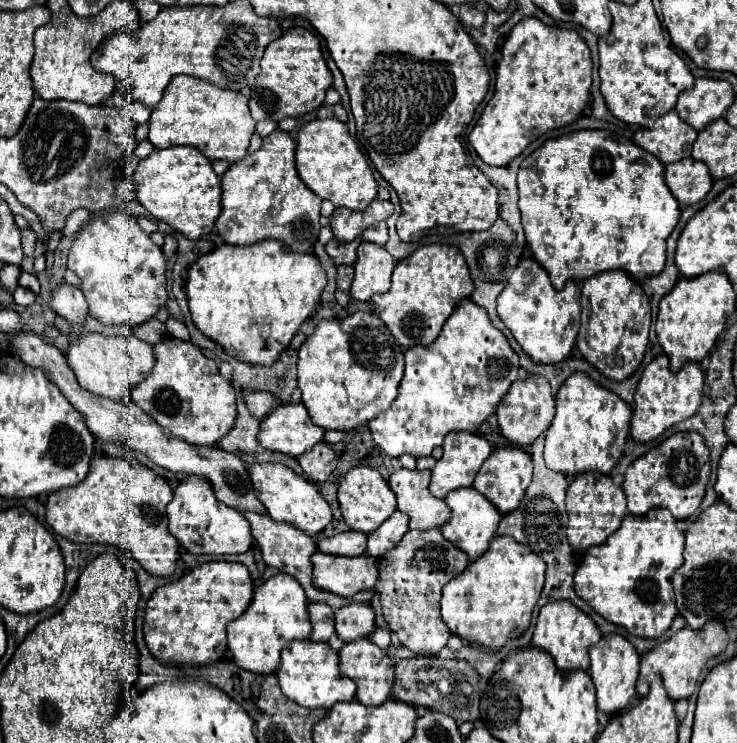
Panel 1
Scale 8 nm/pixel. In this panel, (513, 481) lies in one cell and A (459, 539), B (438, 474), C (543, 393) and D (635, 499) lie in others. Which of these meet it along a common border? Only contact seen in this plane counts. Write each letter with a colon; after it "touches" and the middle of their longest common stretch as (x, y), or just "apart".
A: touches (487, 499)
B: touches (480, 467)
C: touches (519, 446)
D: apart

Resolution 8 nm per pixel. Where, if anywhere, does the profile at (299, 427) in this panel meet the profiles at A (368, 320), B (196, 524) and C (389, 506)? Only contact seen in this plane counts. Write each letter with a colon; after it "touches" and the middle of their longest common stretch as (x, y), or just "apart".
A: touches (311, 418)
B: apart
C: apart

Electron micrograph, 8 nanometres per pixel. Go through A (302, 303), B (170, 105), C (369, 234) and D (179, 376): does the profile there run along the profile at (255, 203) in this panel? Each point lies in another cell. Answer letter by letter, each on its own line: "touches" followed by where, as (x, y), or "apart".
A: touches (268, 239)
B: touches (239, 160)
C: apart
D: apart

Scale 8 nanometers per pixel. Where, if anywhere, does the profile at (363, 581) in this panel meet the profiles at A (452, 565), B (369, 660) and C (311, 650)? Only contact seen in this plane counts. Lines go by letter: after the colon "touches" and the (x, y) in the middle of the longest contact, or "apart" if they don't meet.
A: touches (377, 573)
B: apart
C: apart

